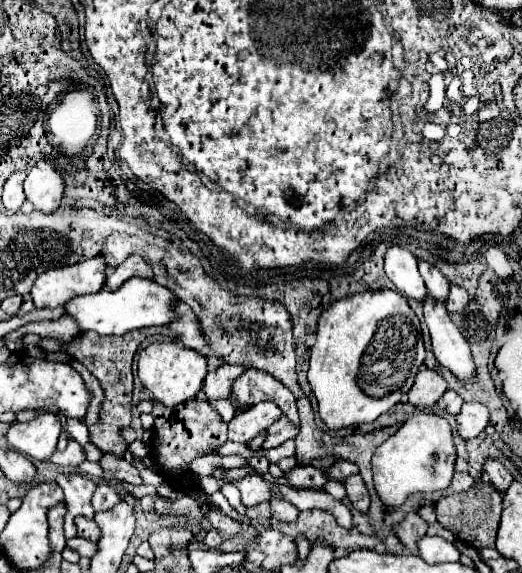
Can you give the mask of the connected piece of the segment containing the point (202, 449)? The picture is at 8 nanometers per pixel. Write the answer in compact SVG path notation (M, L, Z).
M152 399L152 417L154 417L154 431L152 431L152 443L150 443L150 455L152 459L160 465L160 469L168 471L168 469L184 469L184 473L178 475L166 475L166 481L174 483L174 485L182 485L184 487L194 487L194 477L192 473L186 469L186 465L200 455L208 455L214 447L226 443L226 429L228 425L222 421L222 417L218 415L218 411L214 407L210 407L208 401L198 401L198 399L190 399L184 401L176 407L164 407L160 401Z

